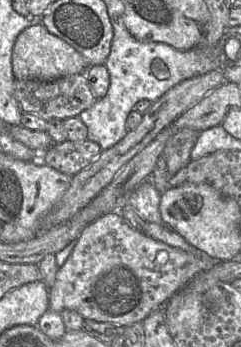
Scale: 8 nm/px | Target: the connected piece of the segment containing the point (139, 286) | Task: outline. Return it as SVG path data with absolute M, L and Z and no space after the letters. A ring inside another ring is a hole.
M110 211L86 226L78 236L72 252L59 267L55 282L49 288L48 309L59 313L65 309L73 310L85 320L110 322L122 326L142 323L151 312L164 307L169 298L196 275L211 267L206 266L191 253L135 229L120 211Z

